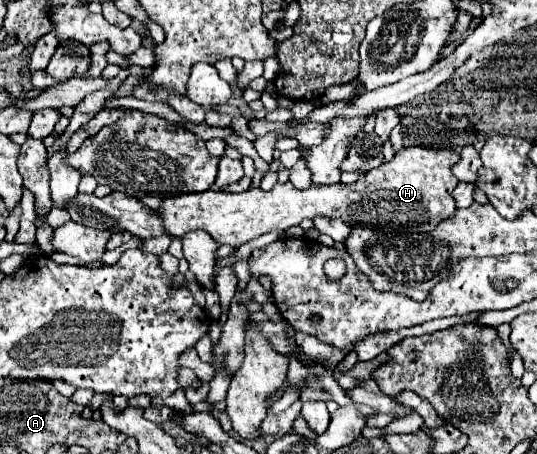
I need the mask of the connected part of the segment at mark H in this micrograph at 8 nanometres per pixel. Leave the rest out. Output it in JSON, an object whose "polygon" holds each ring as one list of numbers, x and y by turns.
{"polygon":[[426,147,400,149,392,161,382,163,376,169,366,171,356,183,338,185,312,185,308,189,296,189,290,181,276,183,270,191,250,187,242,193,202,191,168,197,158,209,164,217,164,229,168,235,182,237,188,231,204,229,216,243,240,247,242,243,256,239,268,231,286,231,292,225,300,225,302,219,314,217,338,217,348,227,366,227,374,231,432,231,440,221,448,219,456,211,452,191,458,179,452,173,452,165,458,161,458,153]]}

